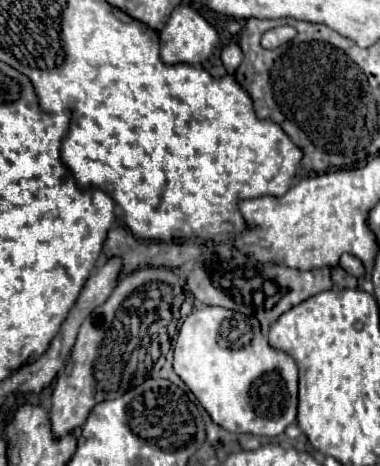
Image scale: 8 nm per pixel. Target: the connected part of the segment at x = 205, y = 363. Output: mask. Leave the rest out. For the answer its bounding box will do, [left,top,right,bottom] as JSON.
[174,307,298,437]

